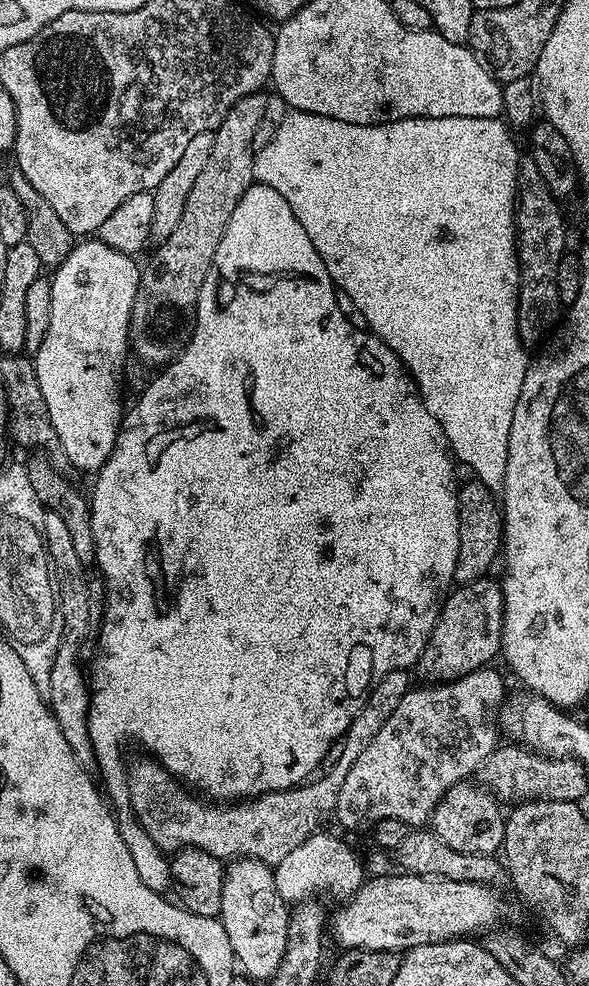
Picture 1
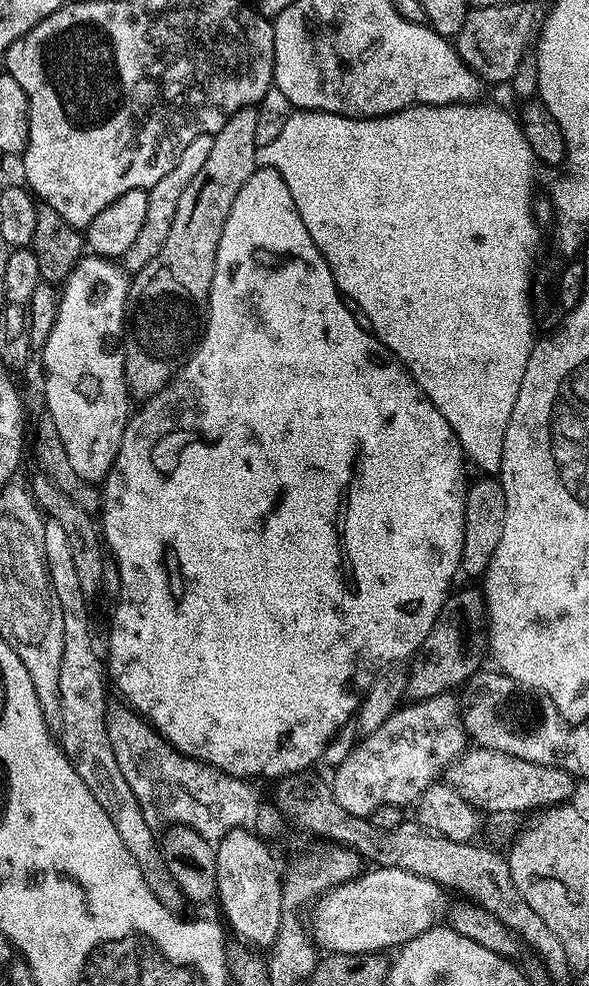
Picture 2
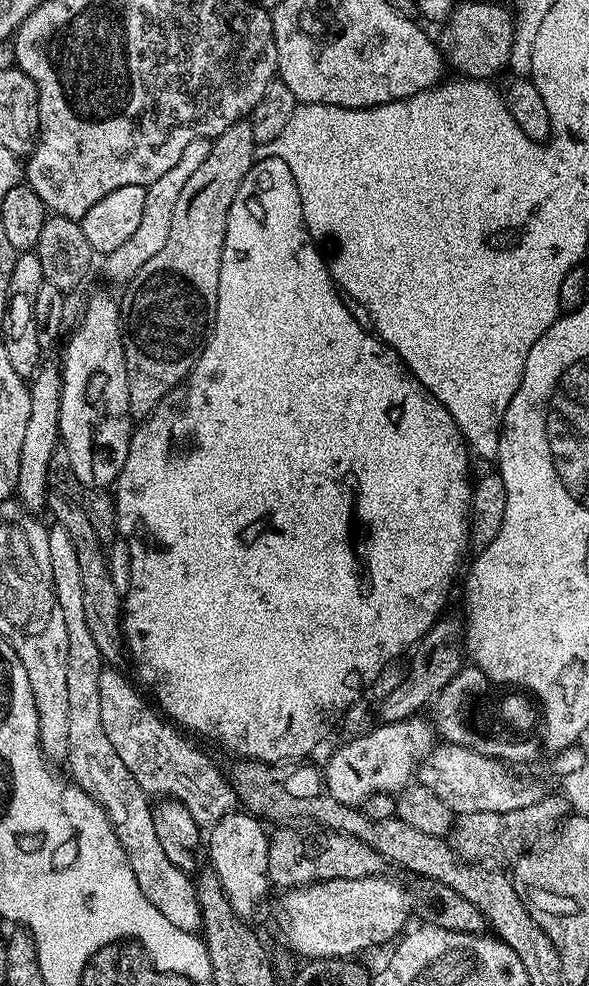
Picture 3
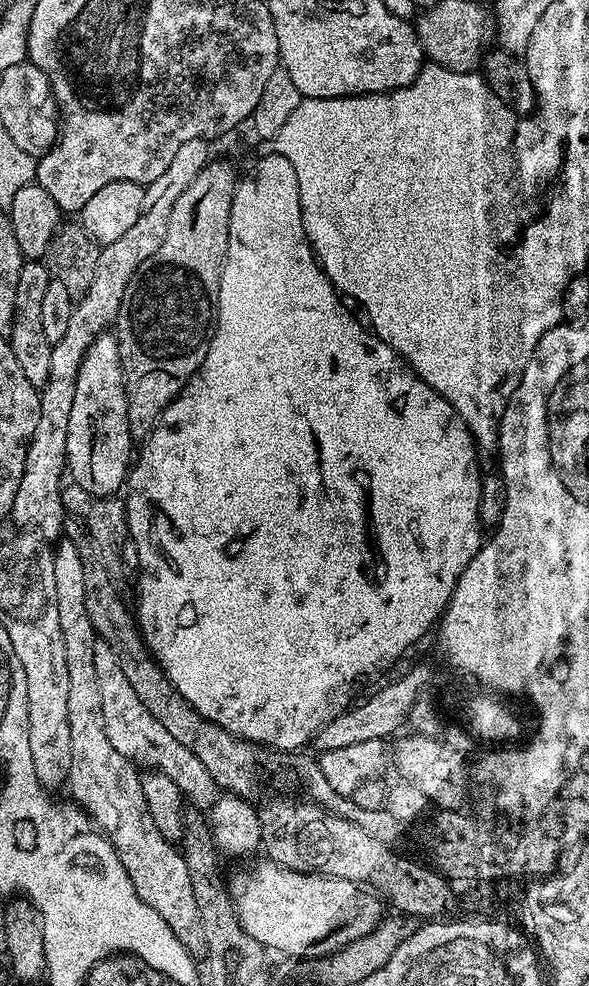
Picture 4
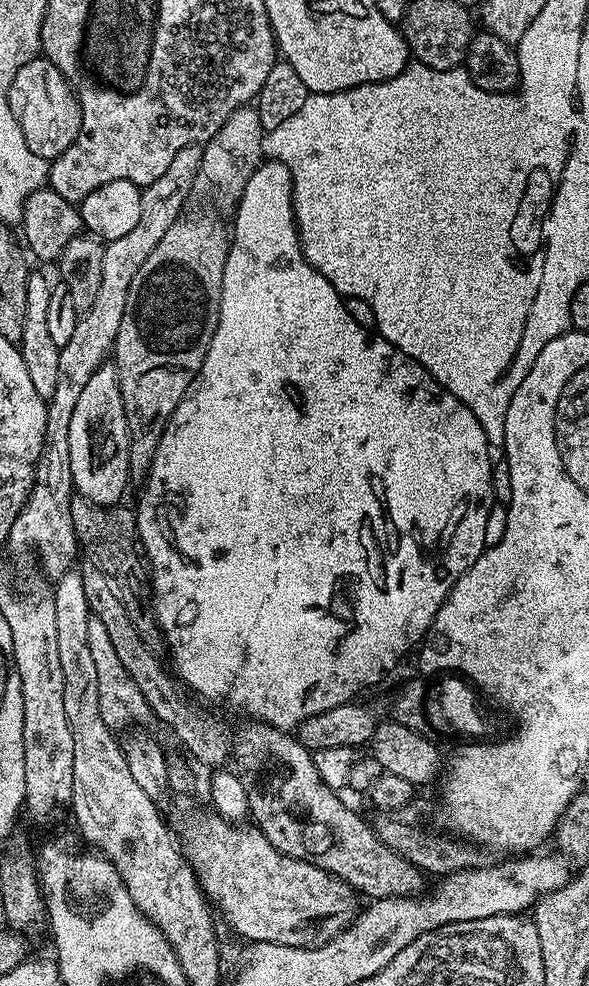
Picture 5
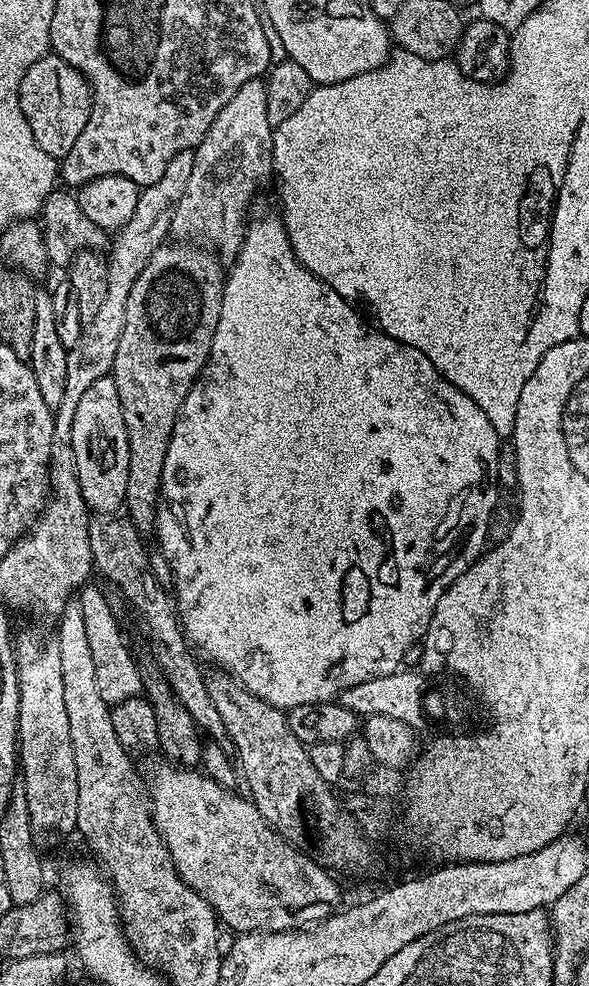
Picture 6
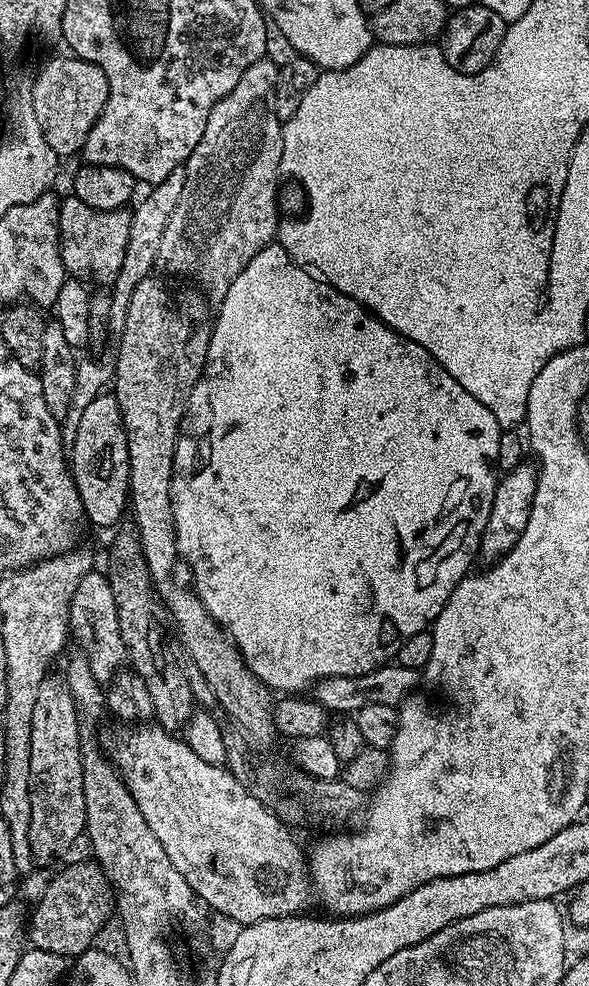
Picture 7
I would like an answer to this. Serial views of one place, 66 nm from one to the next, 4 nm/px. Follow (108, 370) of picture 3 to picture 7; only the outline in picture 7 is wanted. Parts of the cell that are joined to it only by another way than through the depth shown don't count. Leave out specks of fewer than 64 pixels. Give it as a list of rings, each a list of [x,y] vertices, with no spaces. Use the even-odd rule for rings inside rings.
[[[98,395],[94,398],[94,402],[90,402],[90,406],[86,406],[86,410],[82,410],[82,418],[78,422],[78,434],[70,445],[70,471],[80,495],[84,508],[82,512],[87,523],[89,520],[100,528],[108,528],[116,523],[119,525],[120,515],[123,512],[125,515],[130,501],[128,499],[128,443],[124,433],[124,419],[115,395]]]

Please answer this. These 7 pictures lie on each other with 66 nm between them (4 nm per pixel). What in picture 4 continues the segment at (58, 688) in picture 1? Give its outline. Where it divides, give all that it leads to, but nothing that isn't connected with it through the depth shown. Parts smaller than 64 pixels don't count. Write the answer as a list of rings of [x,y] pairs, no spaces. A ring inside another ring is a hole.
[[[71,538],[61,539],[55,545],[52,557],[54,587],[58,594],[58,622],[62,626],[62,642],[66,642],[66,674],[70,674],[70,774],[66,781],[67,791],[72,791],[71,799],[88,813],[92,823],[114,846],[118,858],[122,858],[122,866],[126,866],[126,874],[130,874],[130,882],[134,882],[138,898],[142,898],[150,910],[158,910],[158,914],[162,914],[166,926],[174,930],[174,938],[178,938],[188,952],[197,958],[203,957],[207,950],[205,931],[183,851],[173,841],[162,838],[158,826],[154,826],[150,806],[146,806],[146,794],[142,794],[141,773],[137,765],[118,754],[110,738],[106,738],[102,697],[94,670],[94,646],[98,637],[94,626],[90,626],[90,617],[86,615],[82,558],[78,558],[78,550]]]

